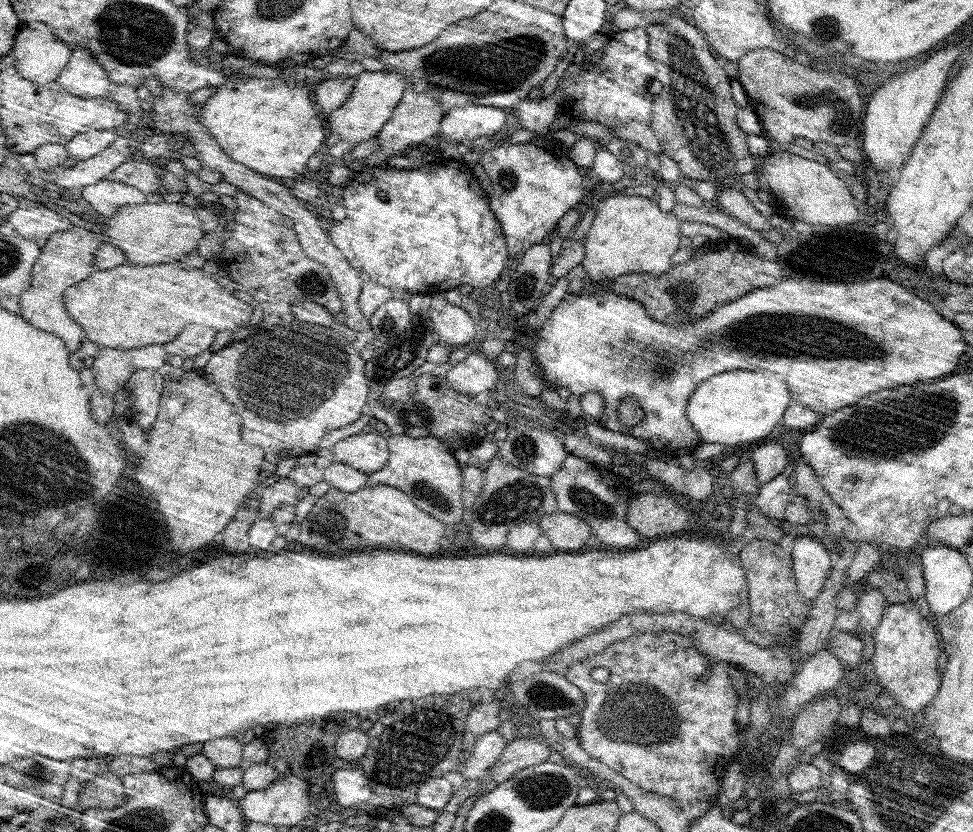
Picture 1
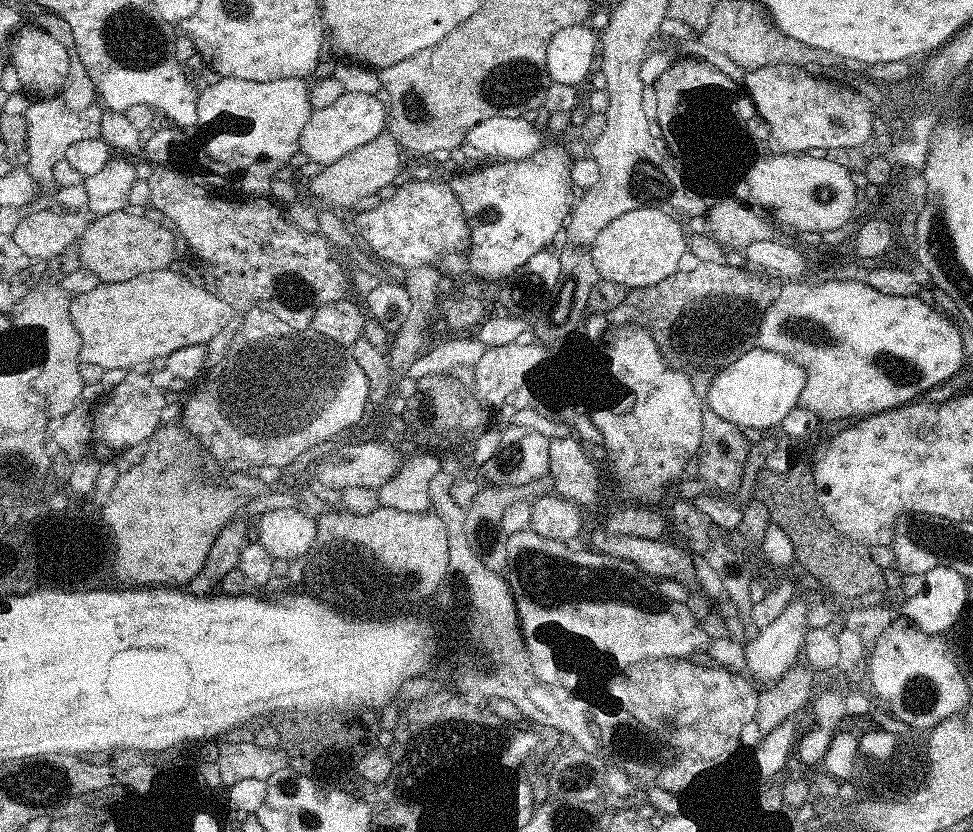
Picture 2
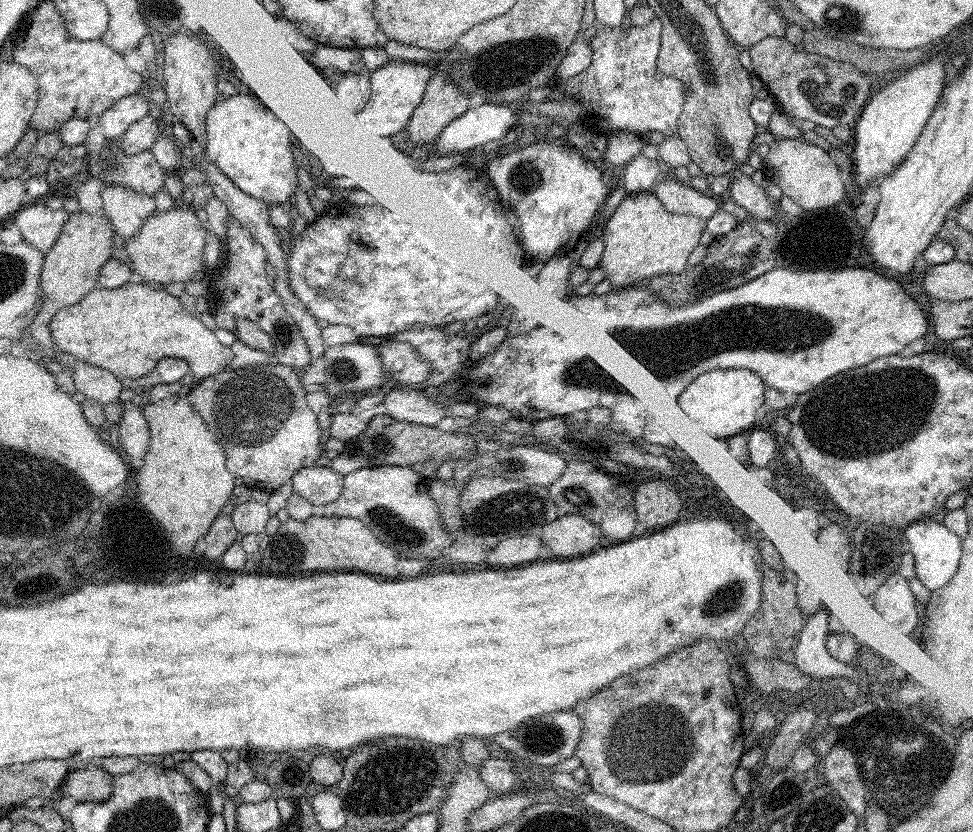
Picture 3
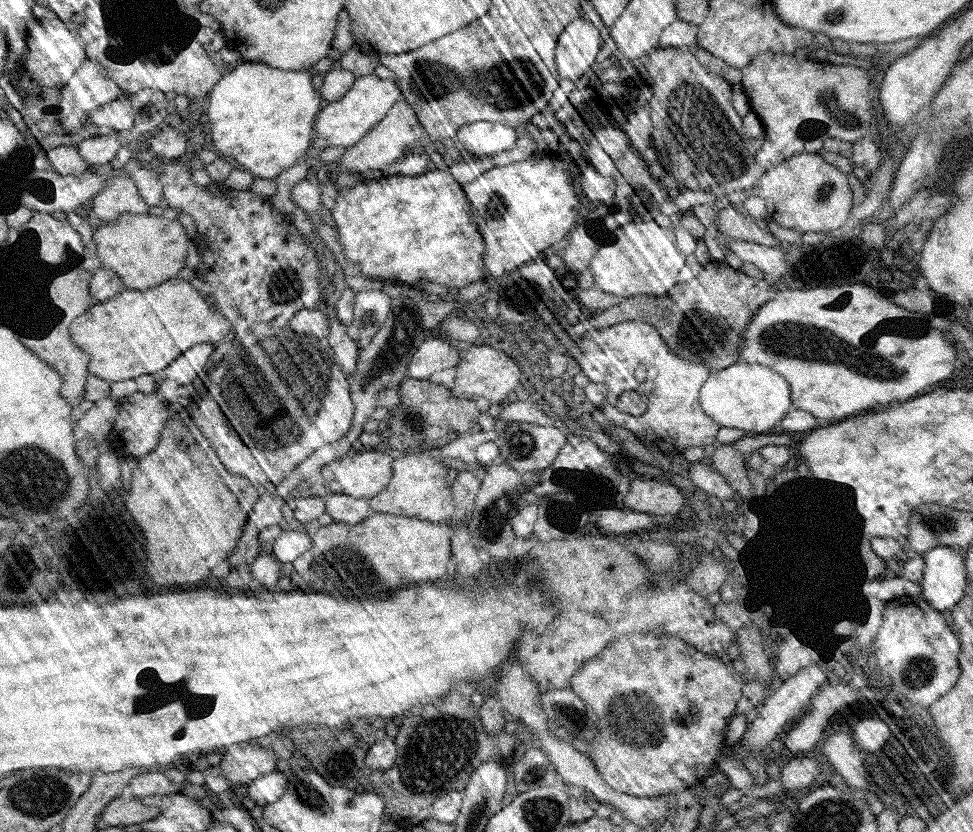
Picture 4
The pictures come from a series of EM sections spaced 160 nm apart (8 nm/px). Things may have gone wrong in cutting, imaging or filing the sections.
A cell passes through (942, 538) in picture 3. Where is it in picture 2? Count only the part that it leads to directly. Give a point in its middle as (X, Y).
(939, 605)

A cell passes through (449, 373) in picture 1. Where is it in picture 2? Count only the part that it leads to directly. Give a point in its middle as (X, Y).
(502, 370)

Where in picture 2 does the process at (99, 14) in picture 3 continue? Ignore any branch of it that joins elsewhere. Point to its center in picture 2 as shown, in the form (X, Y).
(43, 63)

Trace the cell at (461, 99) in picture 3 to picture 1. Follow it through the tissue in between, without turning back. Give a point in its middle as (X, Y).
(419, 117)

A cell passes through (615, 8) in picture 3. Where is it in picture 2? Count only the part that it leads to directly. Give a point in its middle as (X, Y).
(570, 55)

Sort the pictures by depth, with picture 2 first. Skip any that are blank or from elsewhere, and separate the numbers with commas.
2, 4, 1, 3

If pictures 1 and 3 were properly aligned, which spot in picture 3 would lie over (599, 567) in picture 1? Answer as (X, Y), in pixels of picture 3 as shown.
(605, 573)

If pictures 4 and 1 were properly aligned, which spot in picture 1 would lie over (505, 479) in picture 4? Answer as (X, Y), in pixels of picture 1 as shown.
(503, 484)

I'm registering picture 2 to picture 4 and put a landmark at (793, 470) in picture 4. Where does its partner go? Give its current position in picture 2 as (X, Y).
(789, 481)

